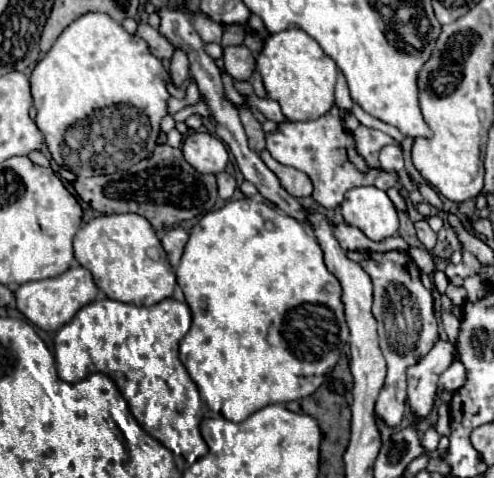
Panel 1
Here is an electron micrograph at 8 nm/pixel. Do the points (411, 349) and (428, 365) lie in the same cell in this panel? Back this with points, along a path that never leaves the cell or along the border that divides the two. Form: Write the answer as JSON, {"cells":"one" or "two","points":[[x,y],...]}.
{"cells":"two","points":[[408,405],[408,367],[418,363],[424,355],[427,355],[439,338]]}

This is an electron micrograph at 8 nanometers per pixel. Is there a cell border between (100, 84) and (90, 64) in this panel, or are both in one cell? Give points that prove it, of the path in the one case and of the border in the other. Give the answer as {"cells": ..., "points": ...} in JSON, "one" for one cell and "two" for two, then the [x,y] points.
{"cells":"one","points":[[98,72]]}

